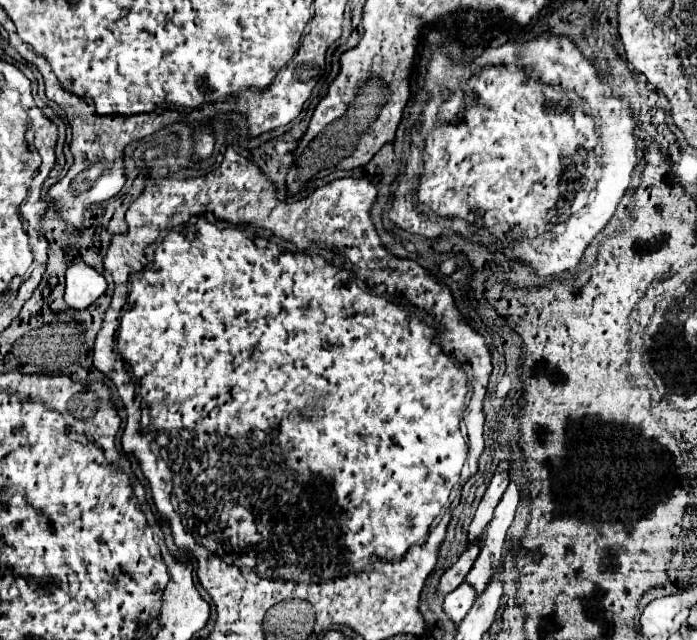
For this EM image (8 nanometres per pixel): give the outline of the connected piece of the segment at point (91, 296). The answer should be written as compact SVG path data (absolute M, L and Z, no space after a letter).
M77 262L67 268L65 302L71 310L87 310L107 290L105 278L91 266Z

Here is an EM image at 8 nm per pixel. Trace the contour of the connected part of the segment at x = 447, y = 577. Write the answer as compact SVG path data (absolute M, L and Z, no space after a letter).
M481 540L479 542L471 542L467 546L467 550L459 556L459 560L449 570L445 570L445 574L441 576L441 582L439 582L439 594L441 596L449 594L451 590L455 590L455 586L459 586L463 582L463 578L467 576L467 572L473 566L479 550L481 550Z

